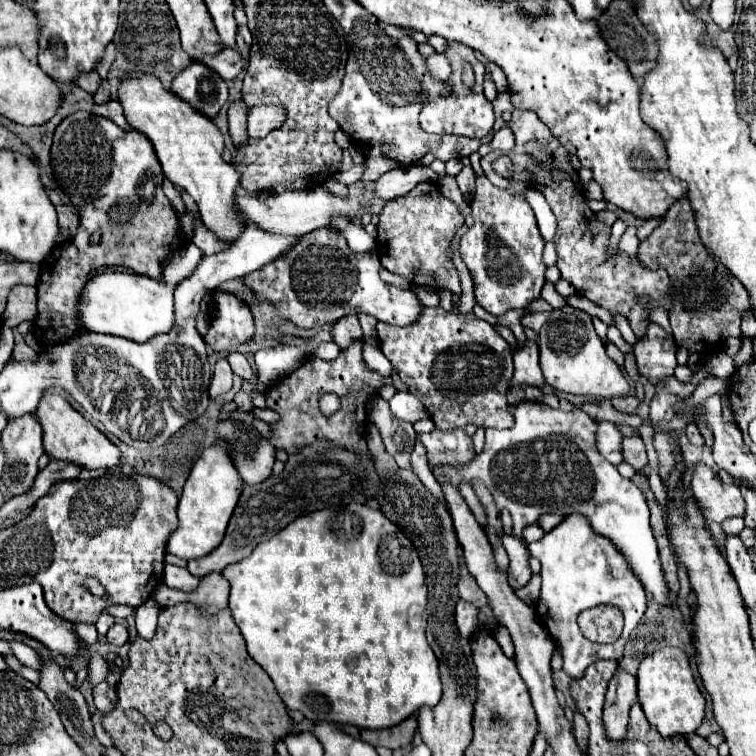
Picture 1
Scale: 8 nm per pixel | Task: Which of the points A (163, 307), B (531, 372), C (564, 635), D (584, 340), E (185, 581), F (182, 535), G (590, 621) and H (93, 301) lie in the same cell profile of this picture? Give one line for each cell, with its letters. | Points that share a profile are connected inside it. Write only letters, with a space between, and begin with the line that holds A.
A H
B
C
D
E
F
G

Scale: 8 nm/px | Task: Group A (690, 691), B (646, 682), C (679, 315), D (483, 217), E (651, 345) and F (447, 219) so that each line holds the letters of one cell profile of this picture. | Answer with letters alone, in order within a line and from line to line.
A B
C
D
E
F

